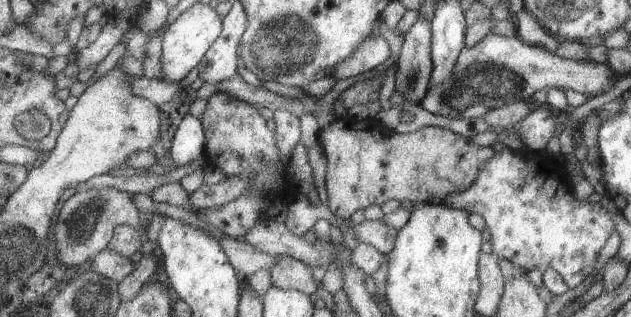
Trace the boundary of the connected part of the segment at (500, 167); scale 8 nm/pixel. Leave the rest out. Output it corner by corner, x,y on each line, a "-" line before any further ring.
509,149
496,152
484,169
480,171
475,184
456,195
448,195
444,202
448,207
466,209
482,215
488,233
492,236
492,254
500,259
507,259
523,273
533,270
540,272
554,269
570,288
586,283
588,275
594,271
594,263
600,249
606,245
608,237
615,231
615,221
610,213
599,203
578,199
572,191
566,161
560,156
534,154
525,149
514,152

